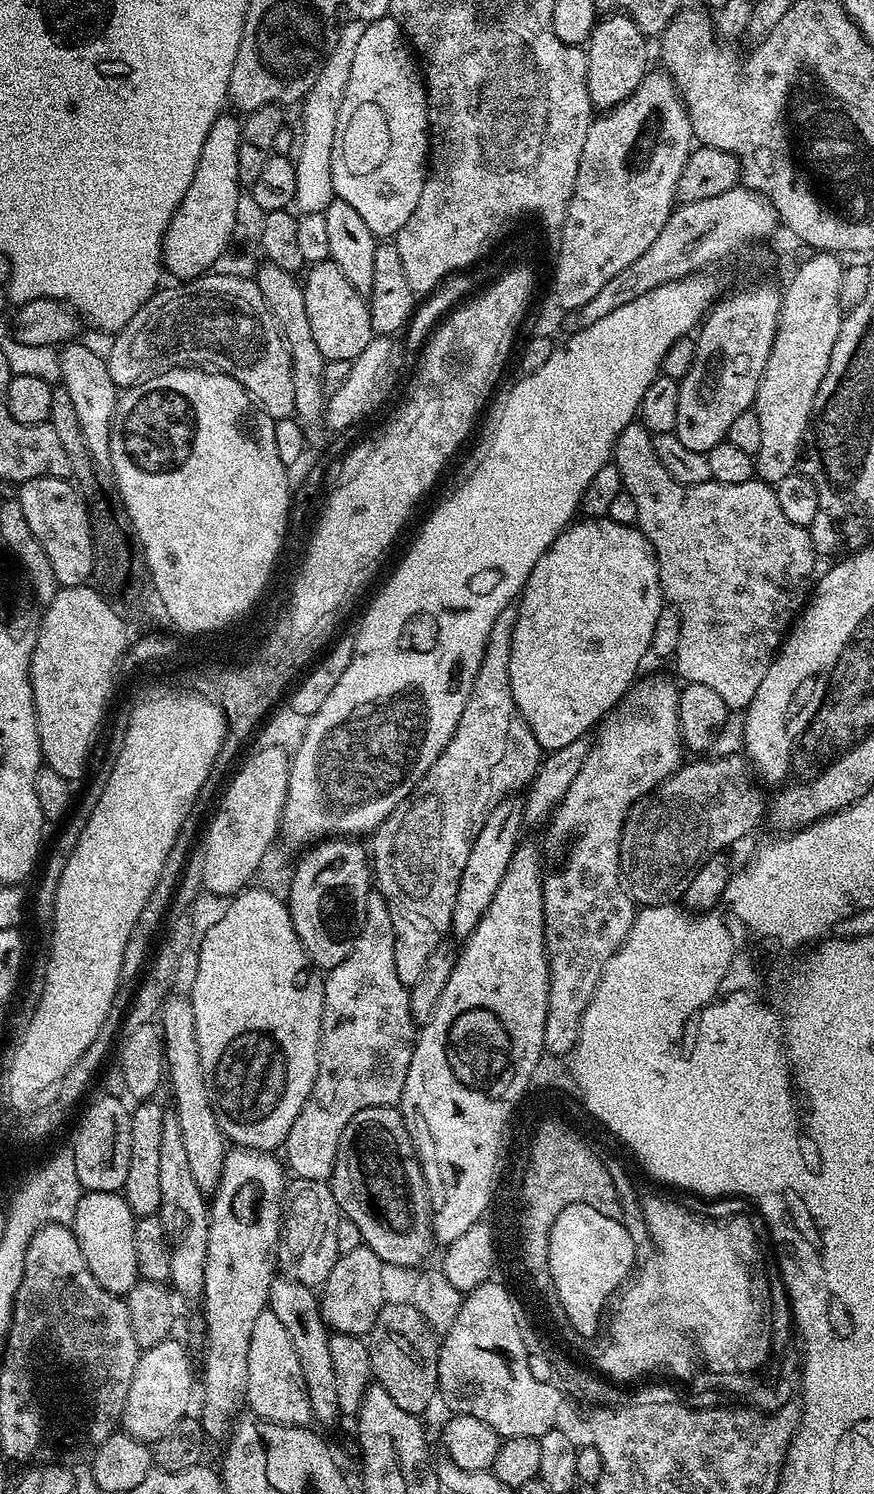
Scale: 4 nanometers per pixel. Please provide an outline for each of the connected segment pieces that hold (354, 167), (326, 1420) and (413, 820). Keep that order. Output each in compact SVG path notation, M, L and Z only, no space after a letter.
M386 15L368 24L354 54L350 82L346 82L346 94L342 94L342 106L338 110L338 130L334 130L334 154L330 158L332 190L358 212L375 237L392 238L406 226L406 218L414 214L418 198L422 198L429 160L428 94L424 77L404 31L391 15Z
M283 1274L277 1275L270 1286L267 1311L273 1312L278 1317L278 1322L282 1322L286 1334L290 1334L294 1354L298 1354L298 1366L302 1366L302 1378L306 1382L306 1394L310 1398L313 1421L318 1425L332 1424L336 1419L341 1419L334 1365L330 1358L330 1329L320 1316L317 1293L309 1285L300 1284Z
M515 607L502 610L488 635L484 657L478 666L470 694L462 706L451 742L444 747L430 770L426 770L415 790L383 820L371 837L370 860L374 865L374 880L378 891L386 898L390 918L394 922L394 970L398 970L398 978L406 986L422 978L422 970L430 954L434 954L436 947L449 935L458 882L462 882L466 858L470 858L470 850L486 818L509 793L531 784L540 768L542 745L534 738L528 723L517 714L510 690L508 662L515 621Z

